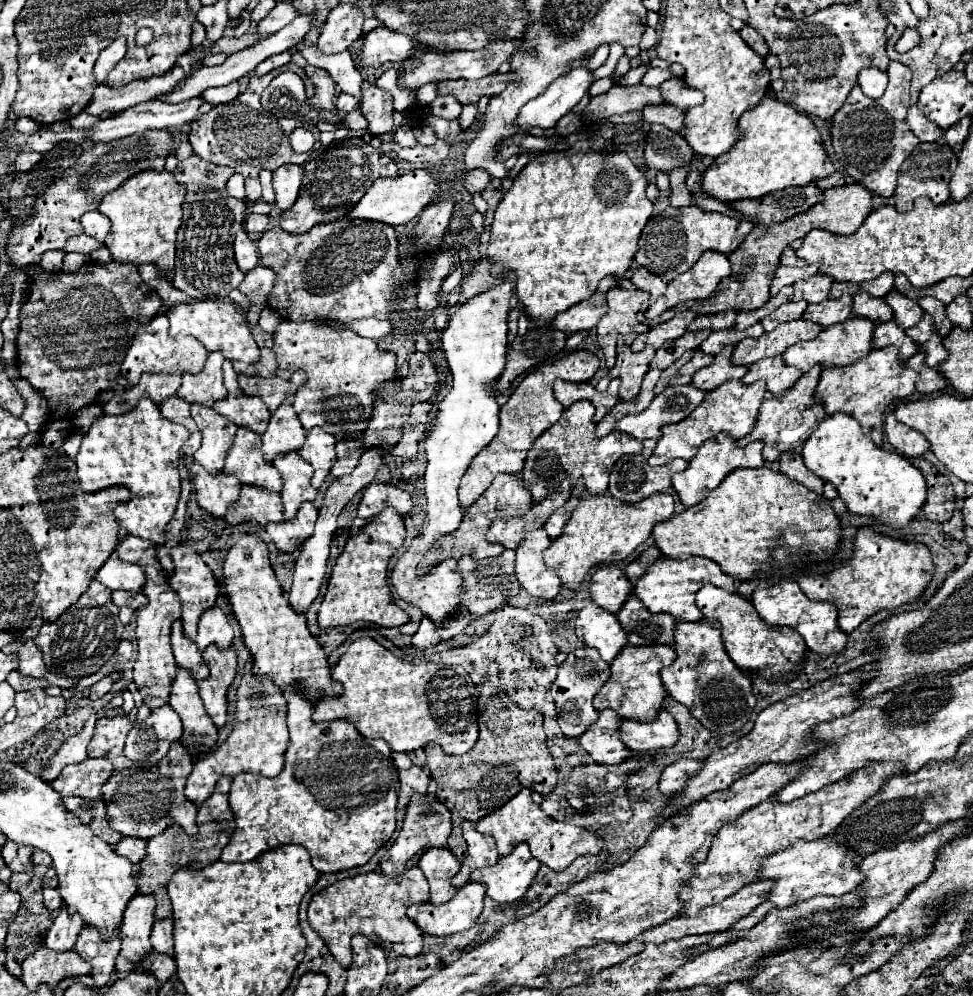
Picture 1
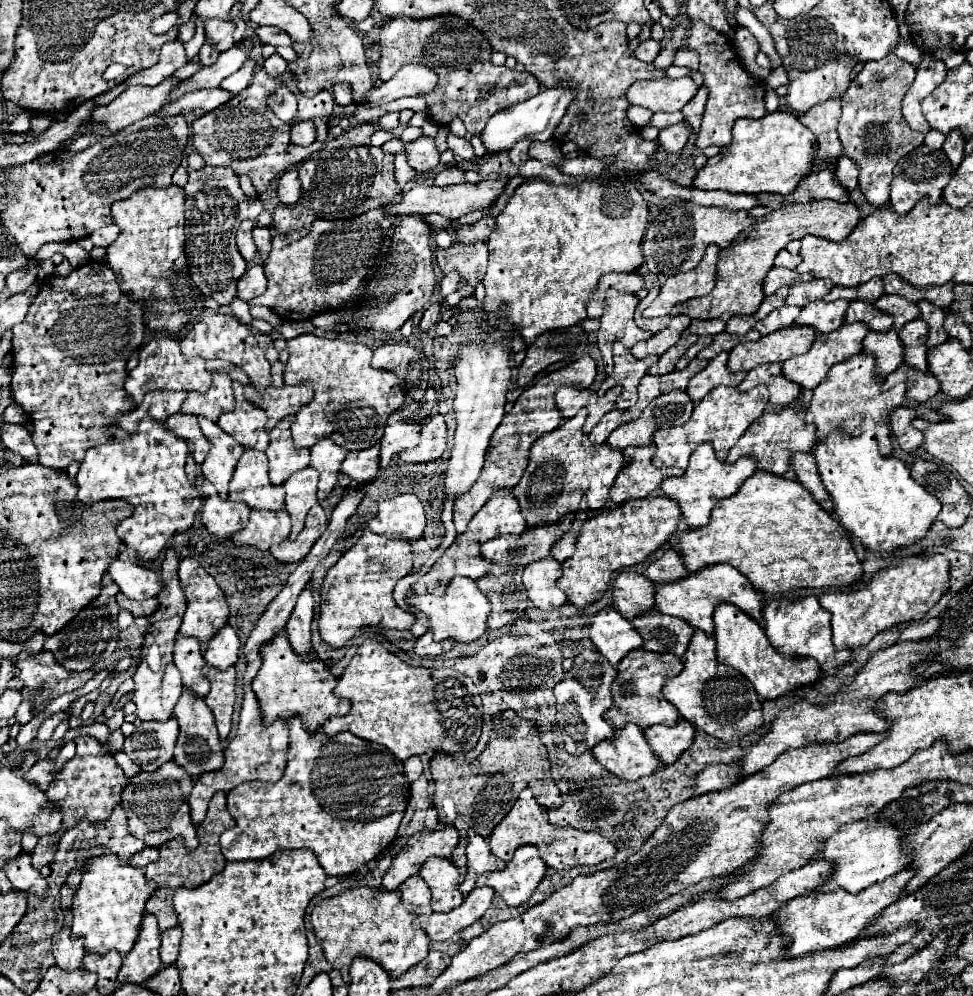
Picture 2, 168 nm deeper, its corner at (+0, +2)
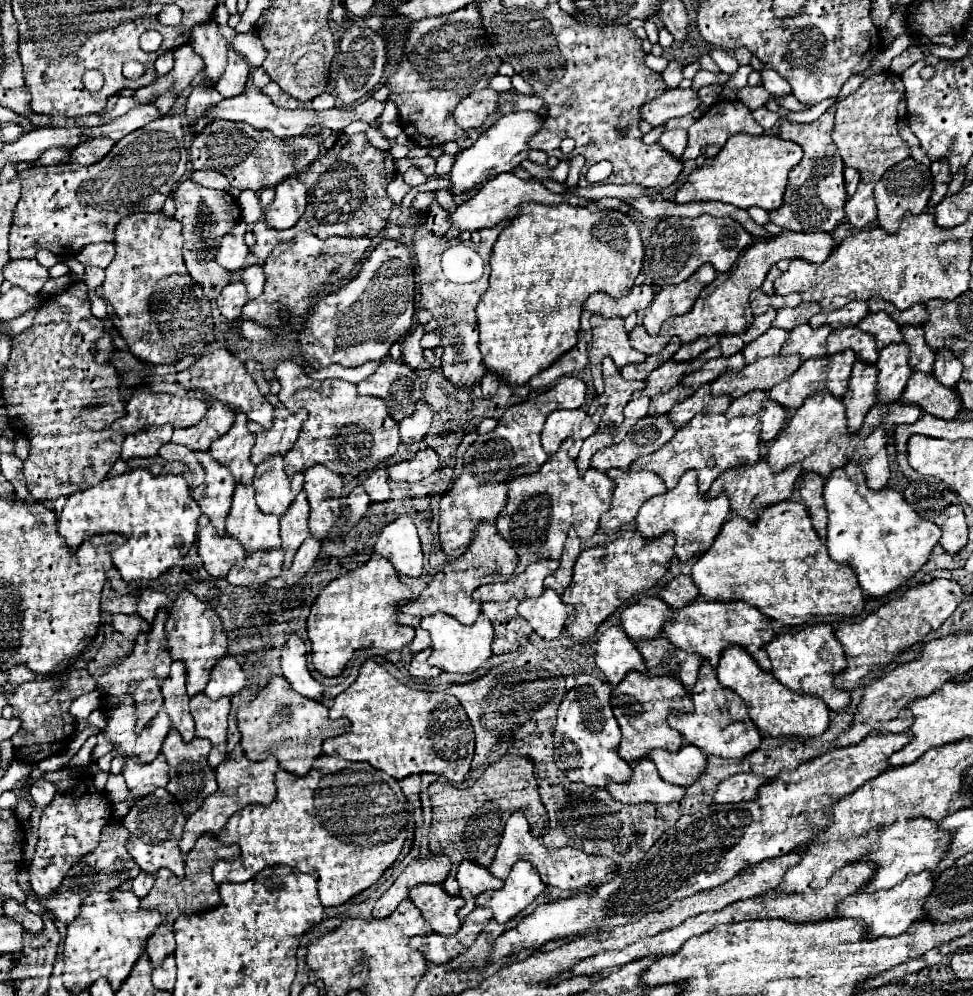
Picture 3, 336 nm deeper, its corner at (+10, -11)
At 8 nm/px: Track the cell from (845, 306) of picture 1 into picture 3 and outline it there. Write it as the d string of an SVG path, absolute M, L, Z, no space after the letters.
M800 324L790 332L790 340L782 346L780 354L800 354L802 360L824 356L826 354L826 338L832 328L828 324L820 328L812 328L808 324Z

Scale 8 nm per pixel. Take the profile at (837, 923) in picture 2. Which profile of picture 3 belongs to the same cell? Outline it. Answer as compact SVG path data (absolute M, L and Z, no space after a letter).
M920 872L910 874L904 878L902 884L890 888L890 890L878 890L874 894L852 894L836 904L838 918L854 918L864 924L864 940L866 938L878 938L878 936L896 936L908 930L912 922L922 918L922 902L926 900L926 894L934 886L932 872Z

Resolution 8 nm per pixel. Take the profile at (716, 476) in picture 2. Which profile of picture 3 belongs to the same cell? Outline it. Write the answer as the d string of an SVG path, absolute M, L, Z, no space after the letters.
M688 470L678 486L674 490L668 490L666 494L654 496L648 502L642 504L638 516L636 516L636 526L638 532L642 532L644 538L656 538L662 532L672 532L676 536L676 556L684 562L690 560L698 554L704 554L712 540L716 538L722 522L726 522L730 514L730 500L722 492L716 498L708 498L706 494L698 492L698 478L694 474L696 470Z

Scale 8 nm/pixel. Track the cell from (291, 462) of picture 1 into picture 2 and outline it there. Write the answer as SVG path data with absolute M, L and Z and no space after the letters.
M312 467L294 473L284 483L284 489L286 489L286 511L288 511L290 519L292 519L290 539L298 537L298 533L304 529L306 513L312 509L312 505L318 503L316 485L318 485L318 473Z

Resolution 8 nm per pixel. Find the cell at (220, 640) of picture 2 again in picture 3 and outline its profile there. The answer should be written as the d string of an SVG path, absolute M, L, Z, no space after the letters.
M224 656L216 662L216 666L210 672L210 680L206 684L204 694L210 698L220 698L220 696L234 696L246 686L246 676L236 662L234 656Z

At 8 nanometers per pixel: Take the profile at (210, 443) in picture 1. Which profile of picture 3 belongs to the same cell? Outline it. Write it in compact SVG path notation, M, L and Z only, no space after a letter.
M208 450L206 452L194 452L194 454L206 470L206 480L198 490L194 490L192 498L198 502L200 510L214 524L218 534L224 534L226 532L224 520L226 520L226 514L230 510L232 492L234 492L234 486L236 486L234 476L230 474L230 470L226 466L216 462L208 454Z

